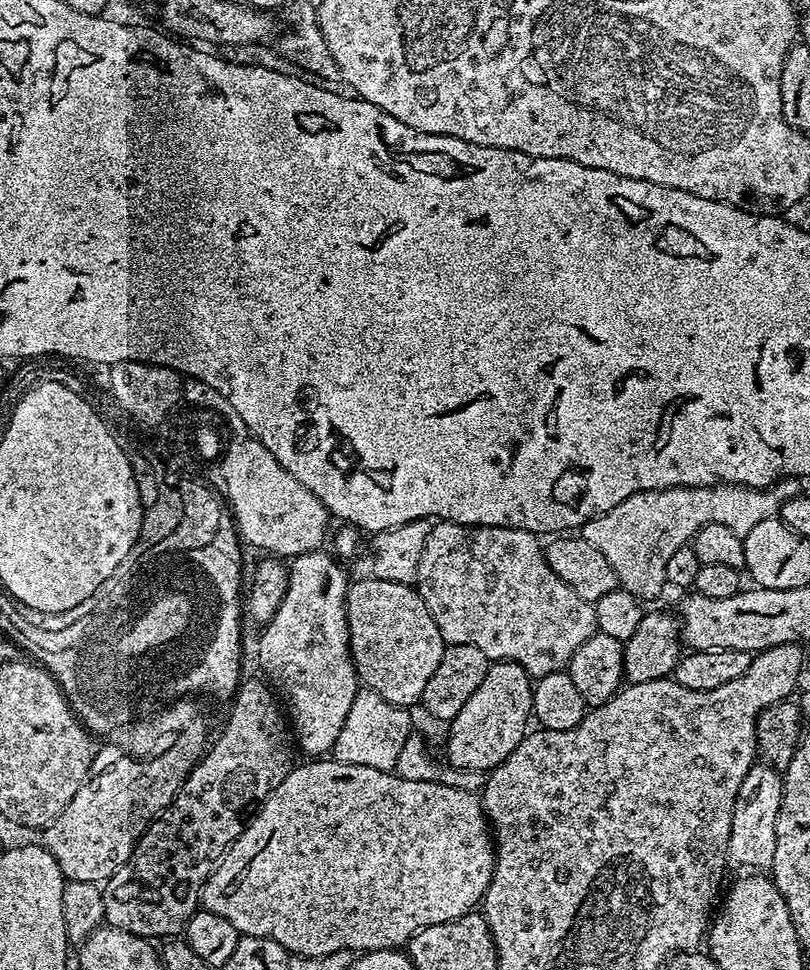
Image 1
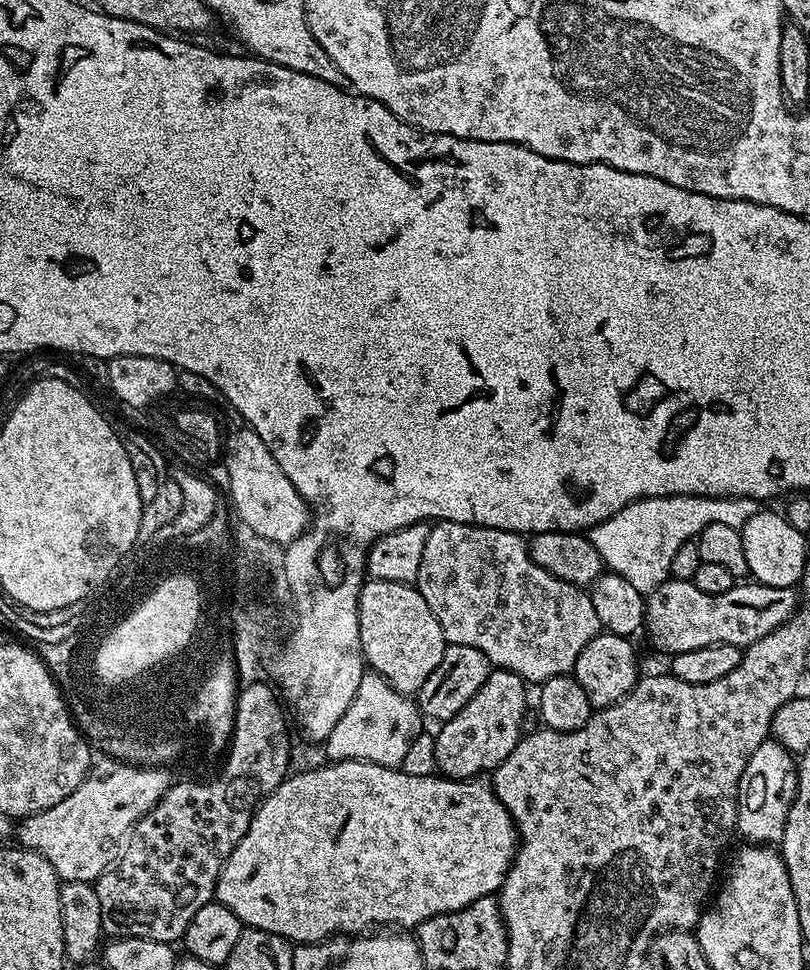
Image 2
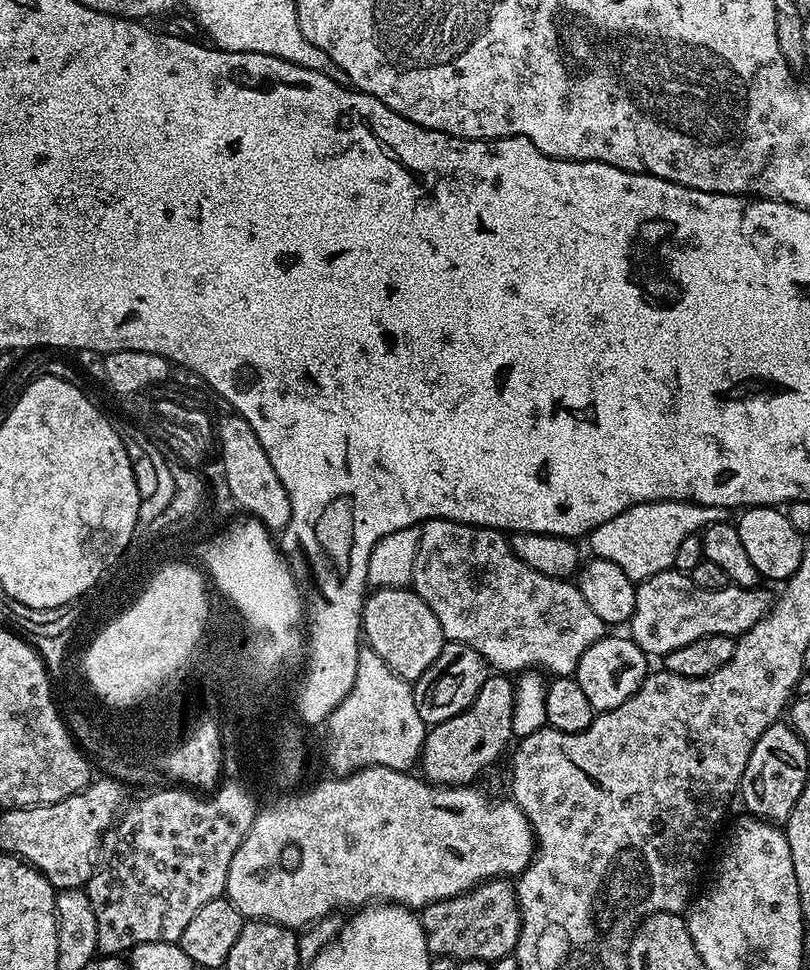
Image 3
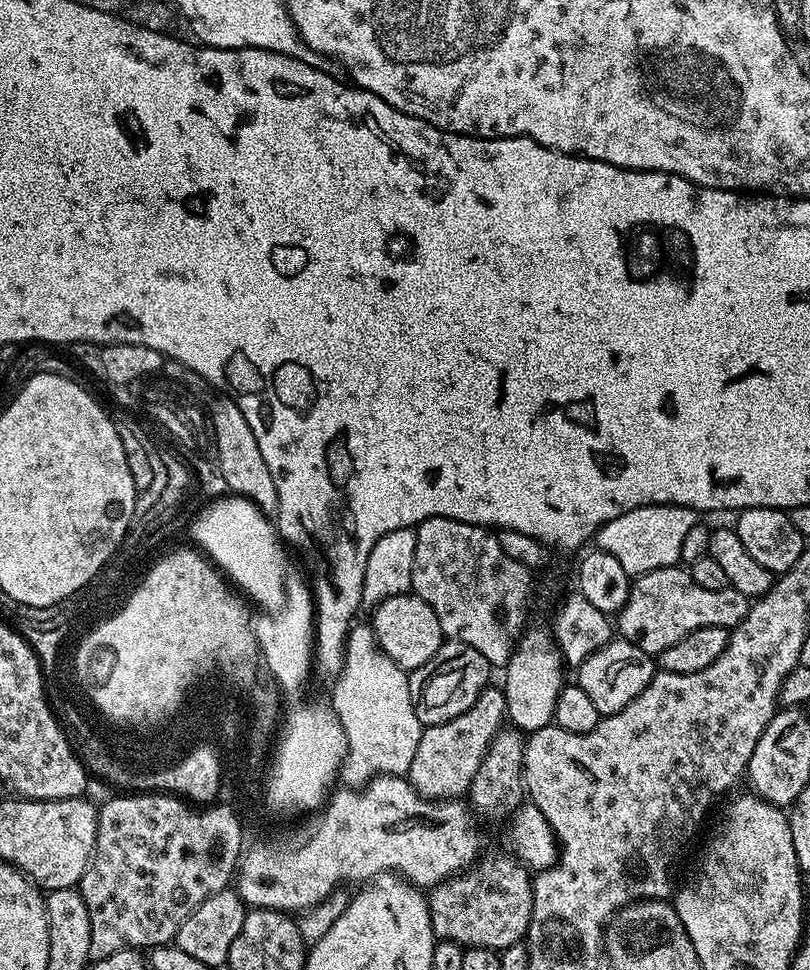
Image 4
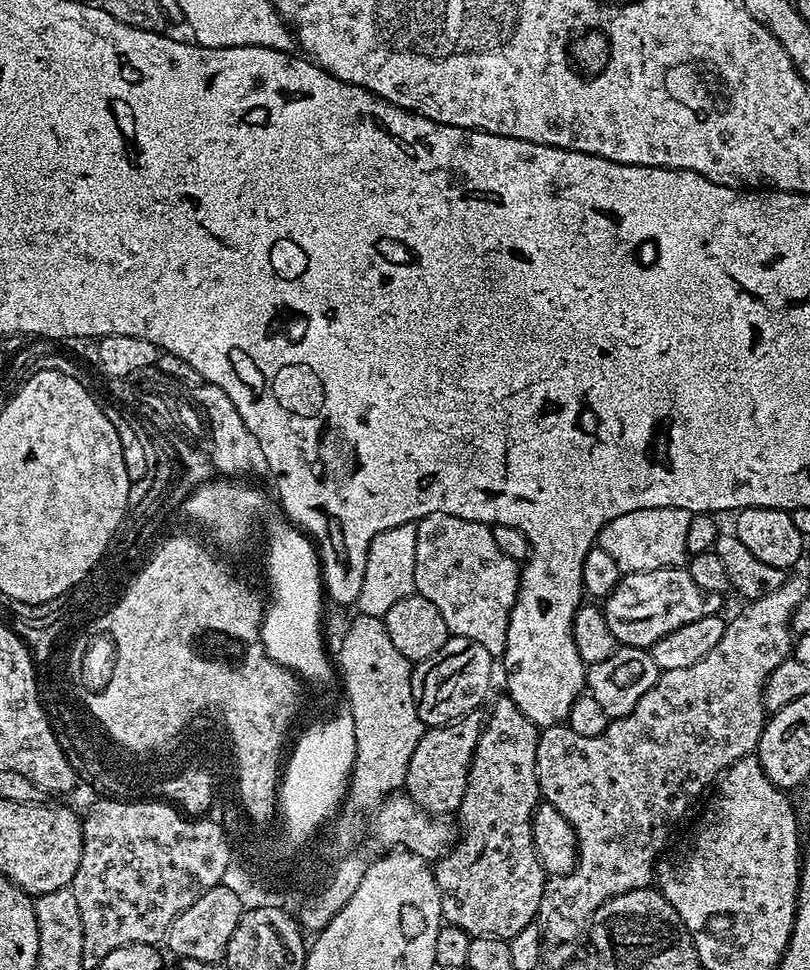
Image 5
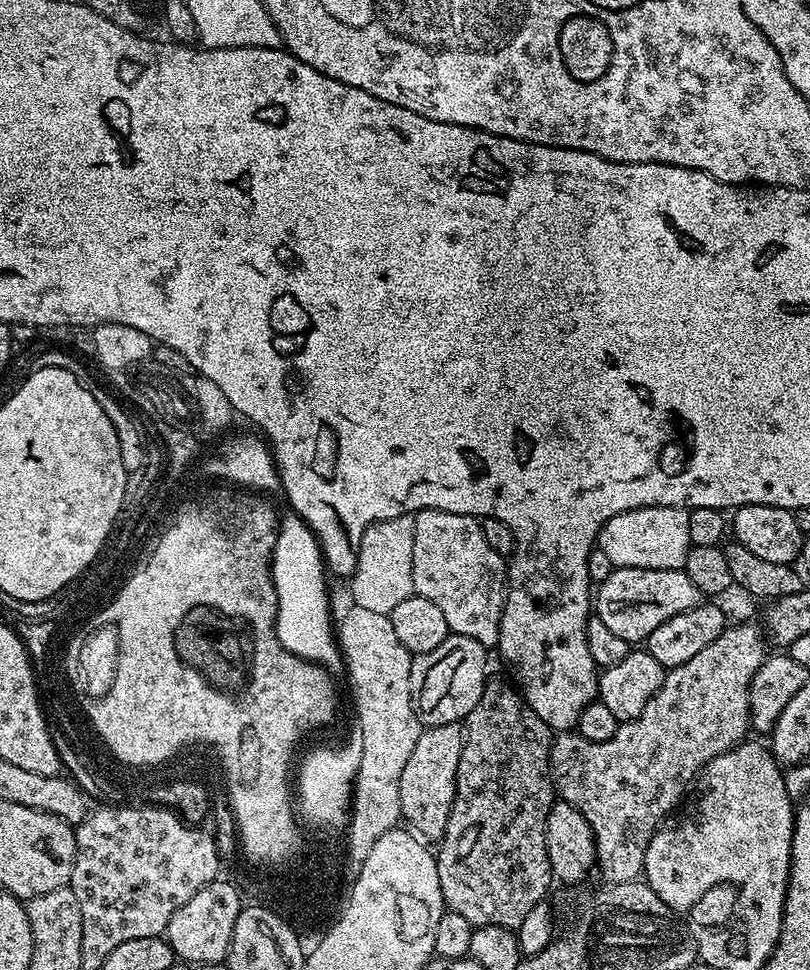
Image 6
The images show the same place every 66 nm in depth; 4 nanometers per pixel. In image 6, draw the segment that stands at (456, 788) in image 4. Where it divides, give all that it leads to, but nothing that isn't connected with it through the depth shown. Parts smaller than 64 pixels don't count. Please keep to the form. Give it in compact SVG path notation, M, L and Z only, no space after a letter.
M460 724L425 727L418 742L414 742L414 751L402 769L402 778L398 782L400 815L406 822L408 819L407 827L425 841L439 842L444 839L446 822L450 822L450 810L456 797L458 758L463 745L464 729Z

